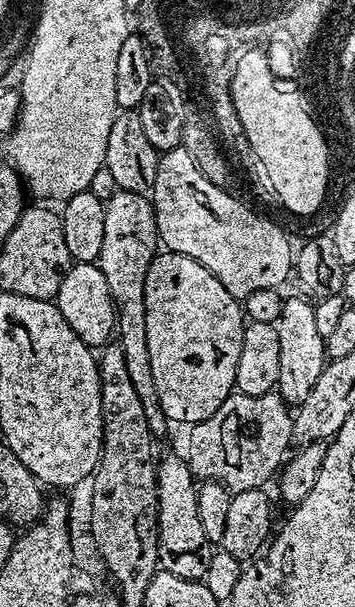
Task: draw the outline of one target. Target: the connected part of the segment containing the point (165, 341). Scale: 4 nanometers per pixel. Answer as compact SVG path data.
M168 251L157 255L150 265L150 269L146 273L146 323L147 323L147 346L150 347L151 373L154 376L155 387L158 388L159 403L170 422L182 421L185 427L198 425L201 421L206 421L211 415L215 415L215 411L235 389L235 367L239 363L239 351L243 343L243 331L245 330L247 321L243 316L243 305L238 298L232 297L227 291L227 287L223 287L223 283L219 283L219 279L215 279L215 275L211 275L211 271L207 271L207 267L203 267L195 259L191 259L182 253L170 253Z

